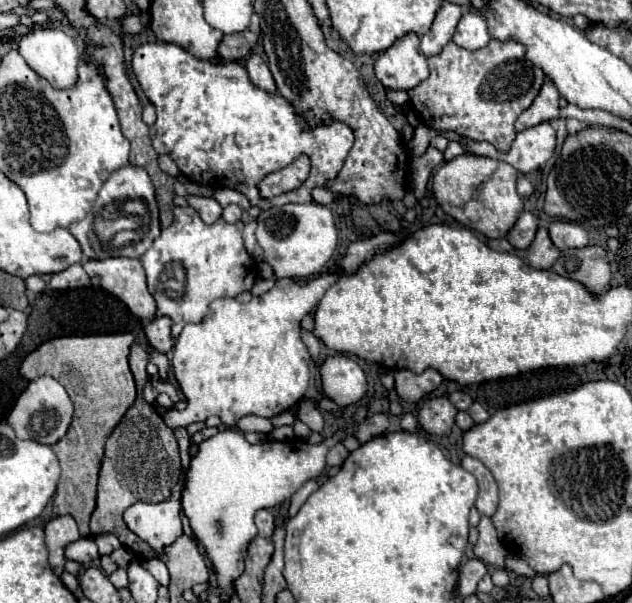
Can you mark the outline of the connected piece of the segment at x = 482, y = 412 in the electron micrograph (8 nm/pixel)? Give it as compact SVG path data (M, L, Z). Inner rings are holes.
M473 402L471 406L469 406L469 410L467 410L467 414L479 424L479 422L485 422L487 418L489 418L489 412L479 404L479 402Z

